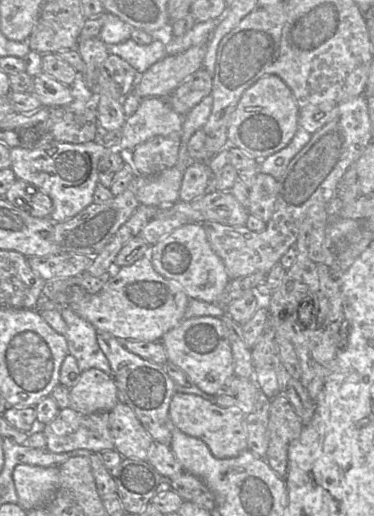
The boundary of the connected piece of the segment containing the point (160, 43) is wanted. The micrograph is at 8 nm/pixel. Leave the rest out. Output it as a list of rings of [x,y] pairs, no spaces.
[[[166,37],[155,39],[150,45],[139,45],[134,40],[107,45],[111,54],[127,61],[139,73],[143,73],[153,64],[167,55]]]

